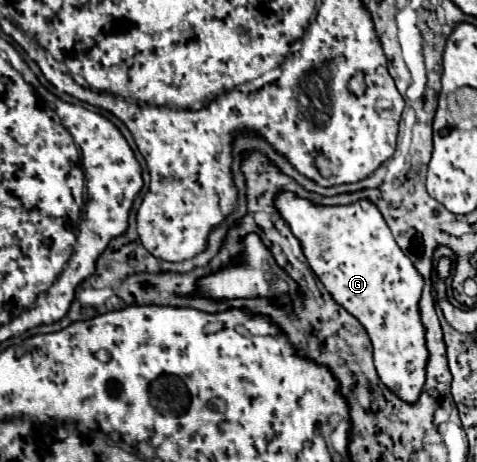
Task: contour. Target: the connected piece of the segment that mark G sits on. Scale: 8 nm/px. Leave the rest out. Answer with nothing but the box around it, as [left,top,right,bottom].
[273,190,429,402]

